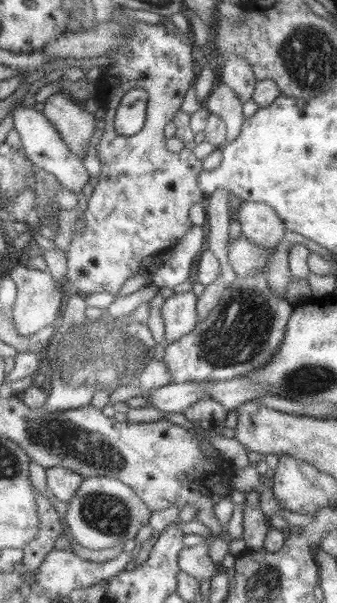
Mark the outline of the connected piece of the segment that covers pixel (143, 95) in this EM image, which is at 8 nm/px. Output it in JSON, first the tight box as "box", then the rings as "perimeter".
{"box":[115,88,149,137],"perimeter":[[[142,88],[124,95],[123,102],[117,110],[115,125],[124,137],[133,137],[143,130],[147,123],[149,109],[149,92]]]}

